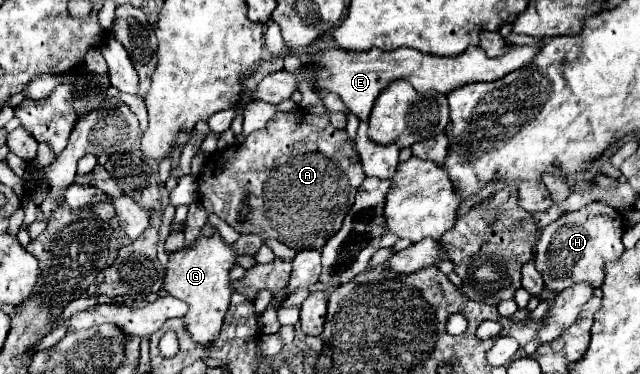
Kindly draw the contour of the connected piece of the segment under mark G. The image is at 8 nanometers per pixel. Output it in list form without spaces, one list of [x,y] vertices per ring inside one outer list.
[[[214,234],[210,238],[200,236],[194,248],[184,248],[182,252],[170,254],[164,288],[170,296],[188,304],[184,326],[196,344],[208,346],[220,334],[224,312],[228,310],[232,294],[232,280],[228,274],[234,266],[234,258],[236,254],[232,250],[232,244],[226,244],[220,234]]]

